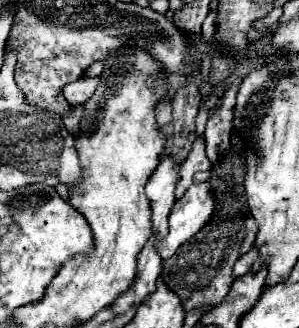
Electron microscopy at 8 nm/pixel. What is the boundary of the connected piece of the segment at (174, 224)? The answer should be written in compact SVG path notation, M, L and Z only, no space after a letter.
M194 183L182 199L178 199L170 211L170 233L164 241L158 241L158 253L168 259L176 249L194 237L204 225L212 221L214 213L214 189L210 183Z

